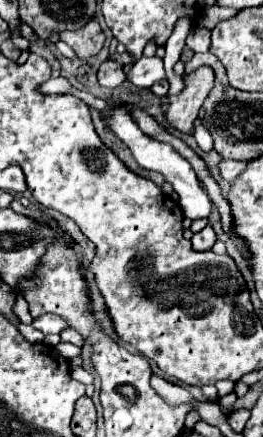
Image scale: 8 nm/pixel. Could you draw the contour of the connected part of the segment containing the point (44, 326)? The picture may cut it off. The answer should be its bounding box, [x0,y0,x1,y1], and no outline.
[33,313,67,335]

